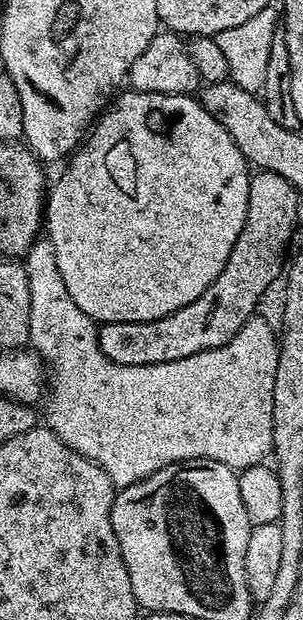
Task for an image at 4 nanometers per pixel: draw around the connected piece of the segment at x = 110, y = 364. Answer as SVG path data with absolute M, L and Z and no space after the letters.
M37 239L24 254L22 264L26 271L26 279L30 283L30 335L28 336L28 345L31 352L38 354L46 366L46 400L43 405L45 404L44 417L48 420L45 421L47 428L52 429L54 435L58 435L58 439L62 439L62 443L66 447L78 451L78 455L82 455L93 461L98 467L102 467L102 471L106 471L106 475L110 475L113 486L133 485L150 475L154 475L154 471L158 471L167 465L174 465L178 461L210 459L218 463L226 463L231 469L239 471L269 460L272 452L274 333L271 333L266 326L260 325L255 329L255 324L243 325L238 331L238 335L234 335L234 339L230 339L230 343L226 343L216 350L198 351L198 355L186 355L186 359L174 359L170 363L150 363L149 365L119 365L110 359L106 359L106 355L102 355L96 334L97 322L93 321L90 315L83 313L78 307L78 303L74 303L74 299L70 299L70 291L66 291L66 283L62 283L62 275L58 271L58 259L54 259L52 244L46 239Z

